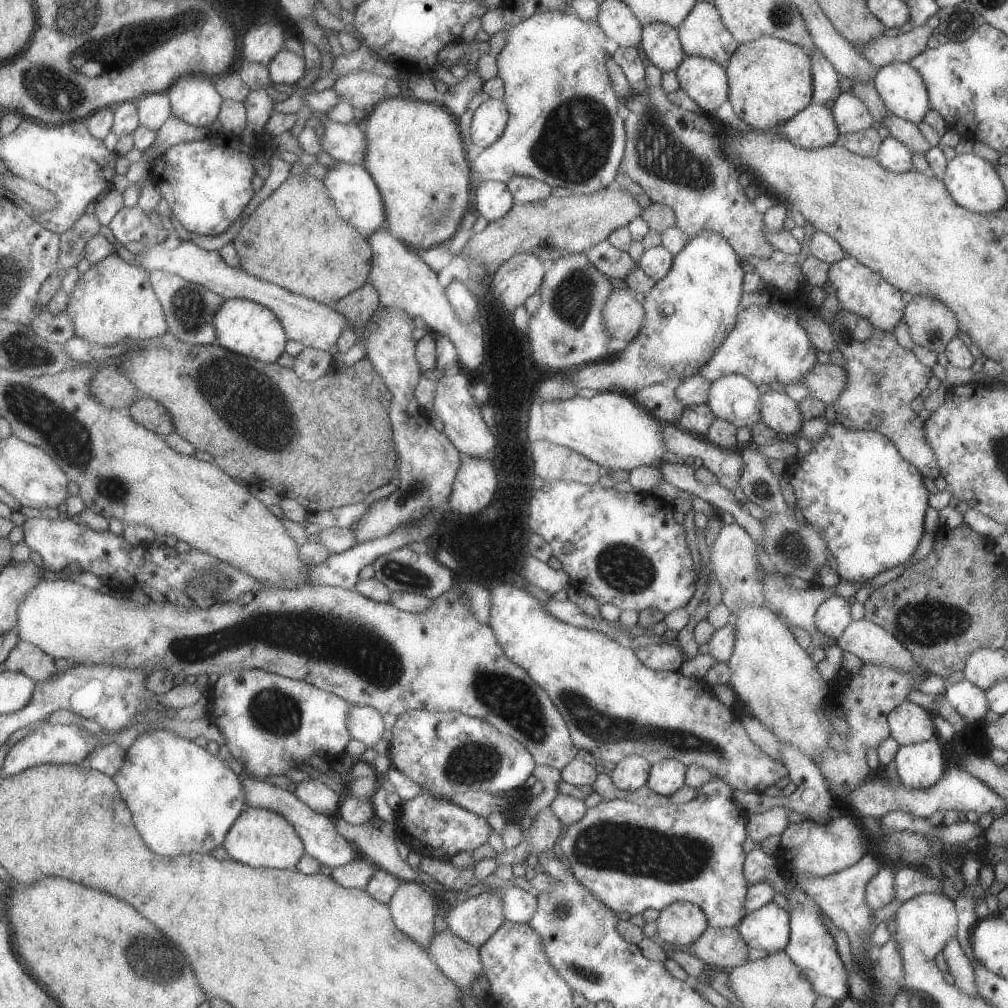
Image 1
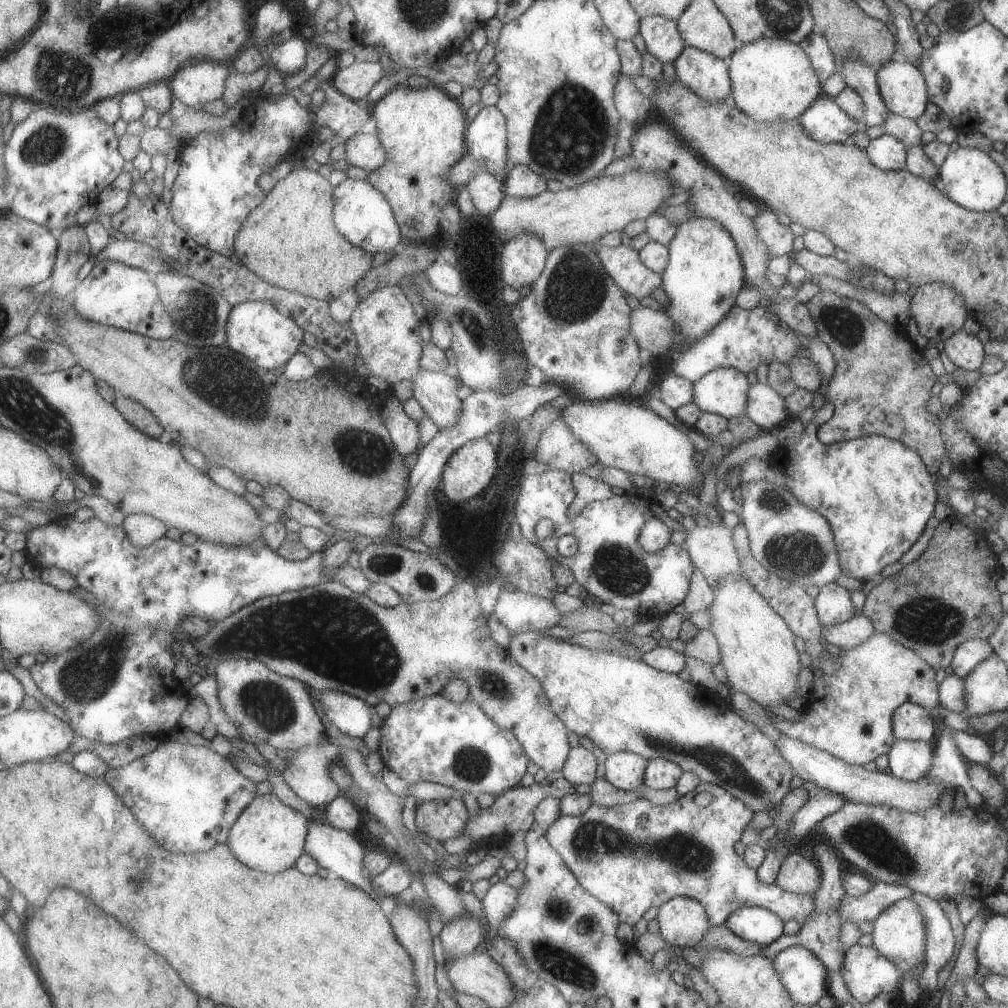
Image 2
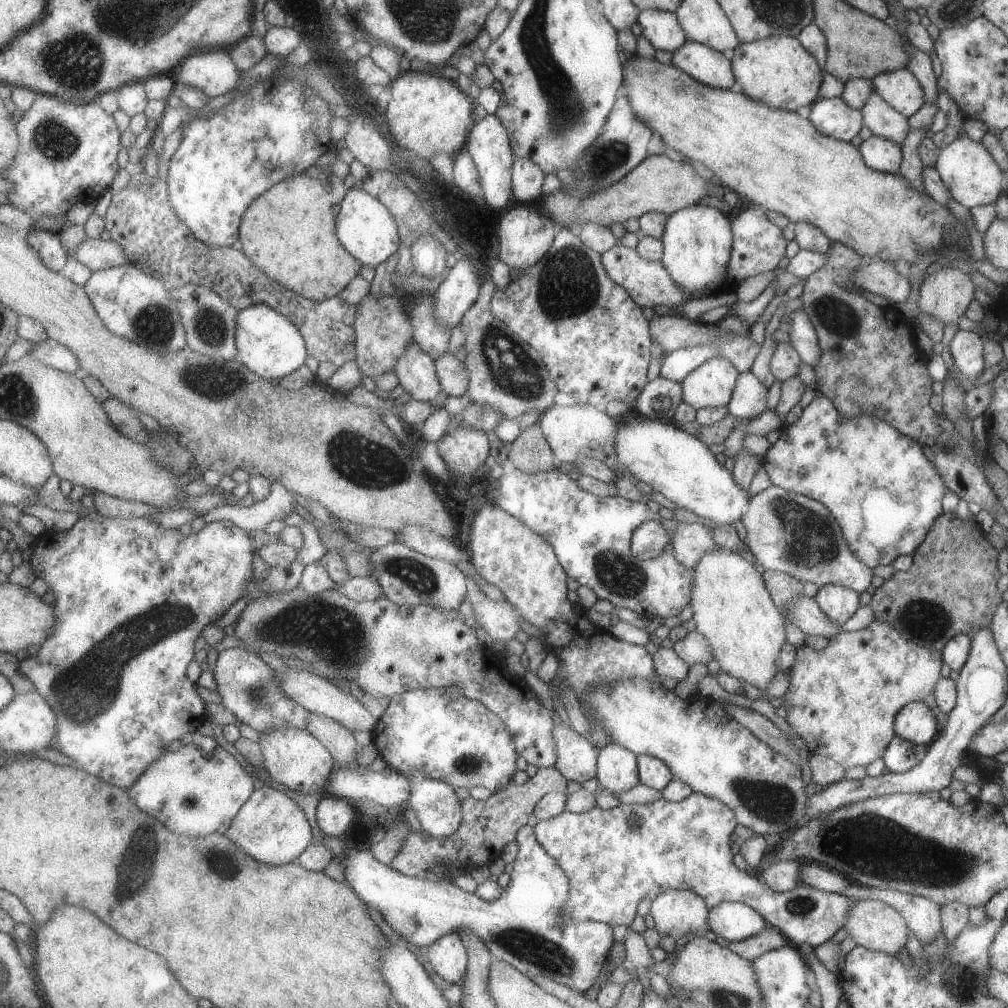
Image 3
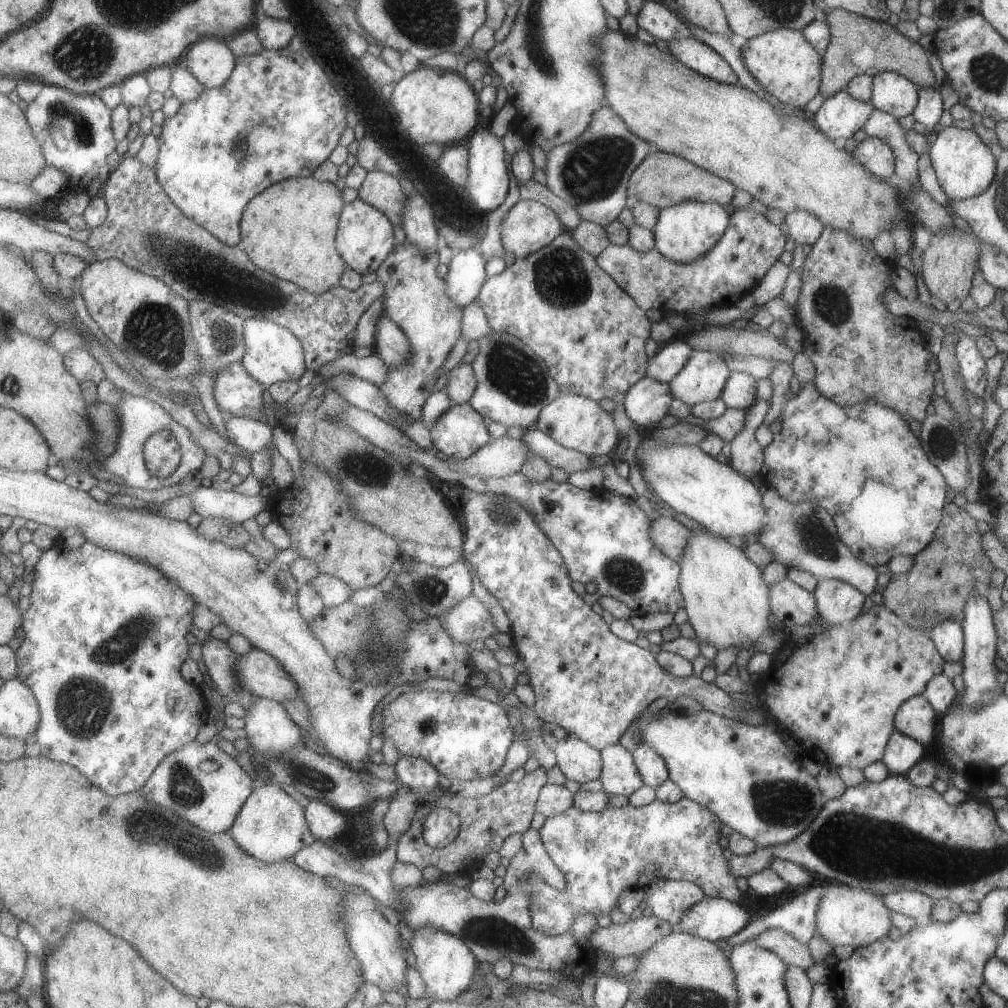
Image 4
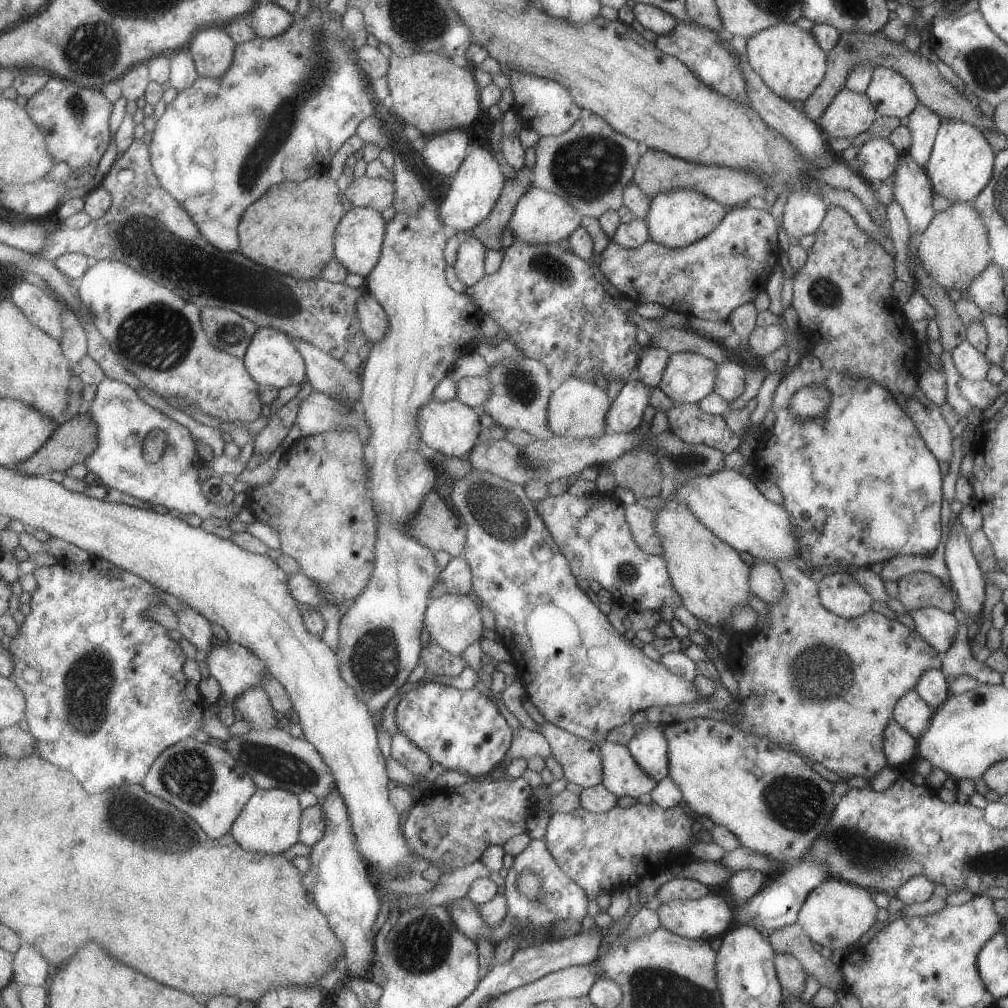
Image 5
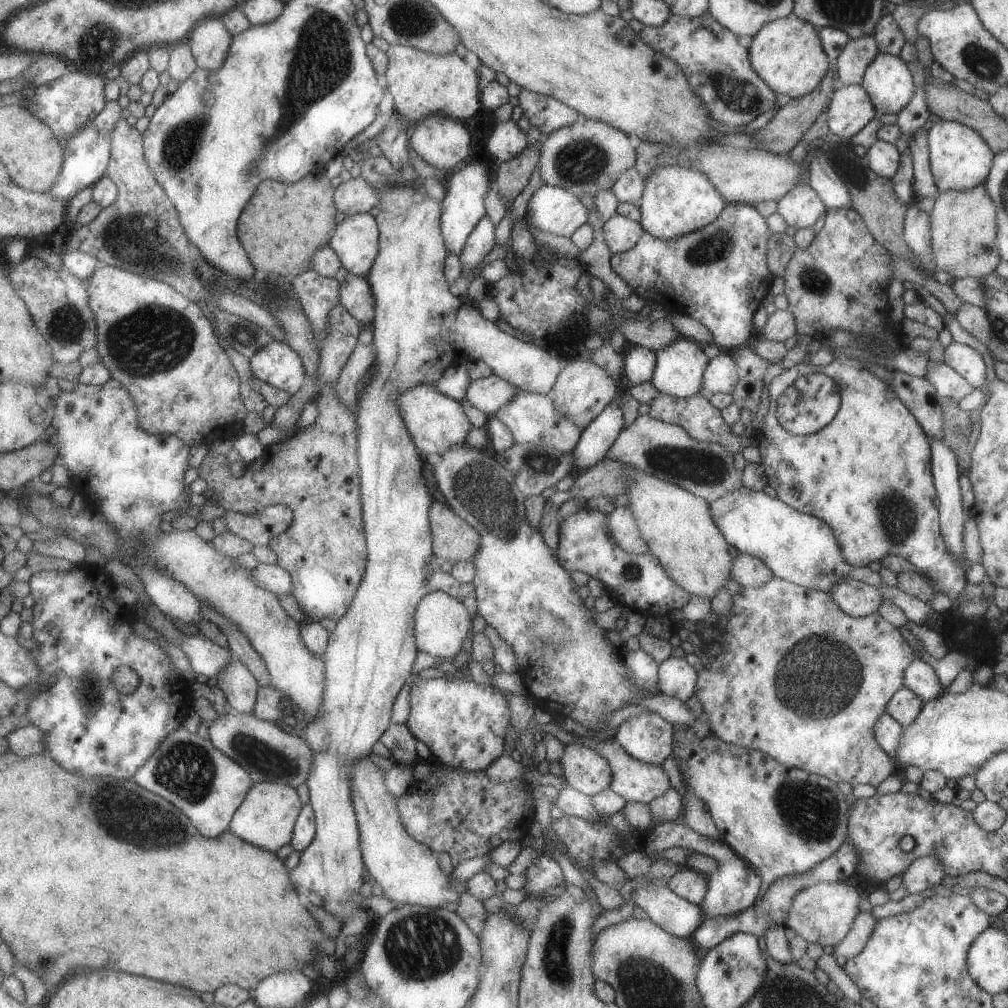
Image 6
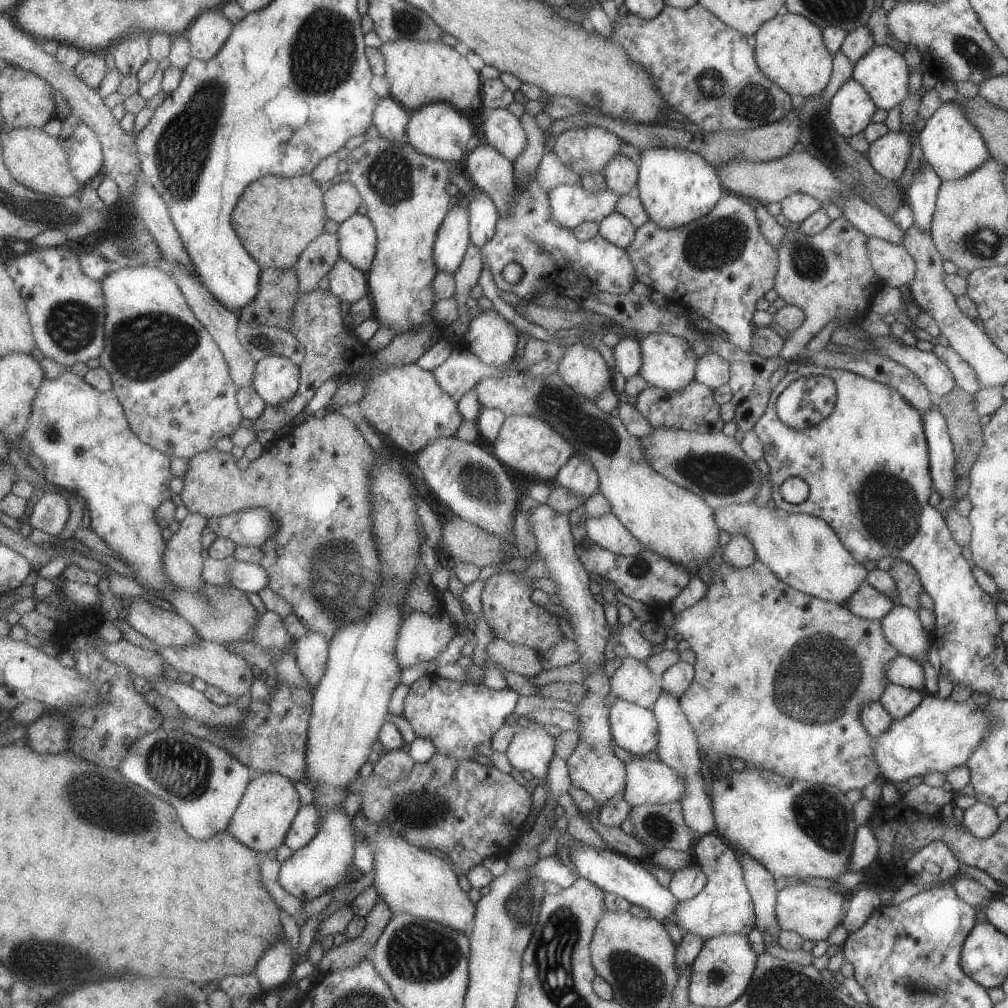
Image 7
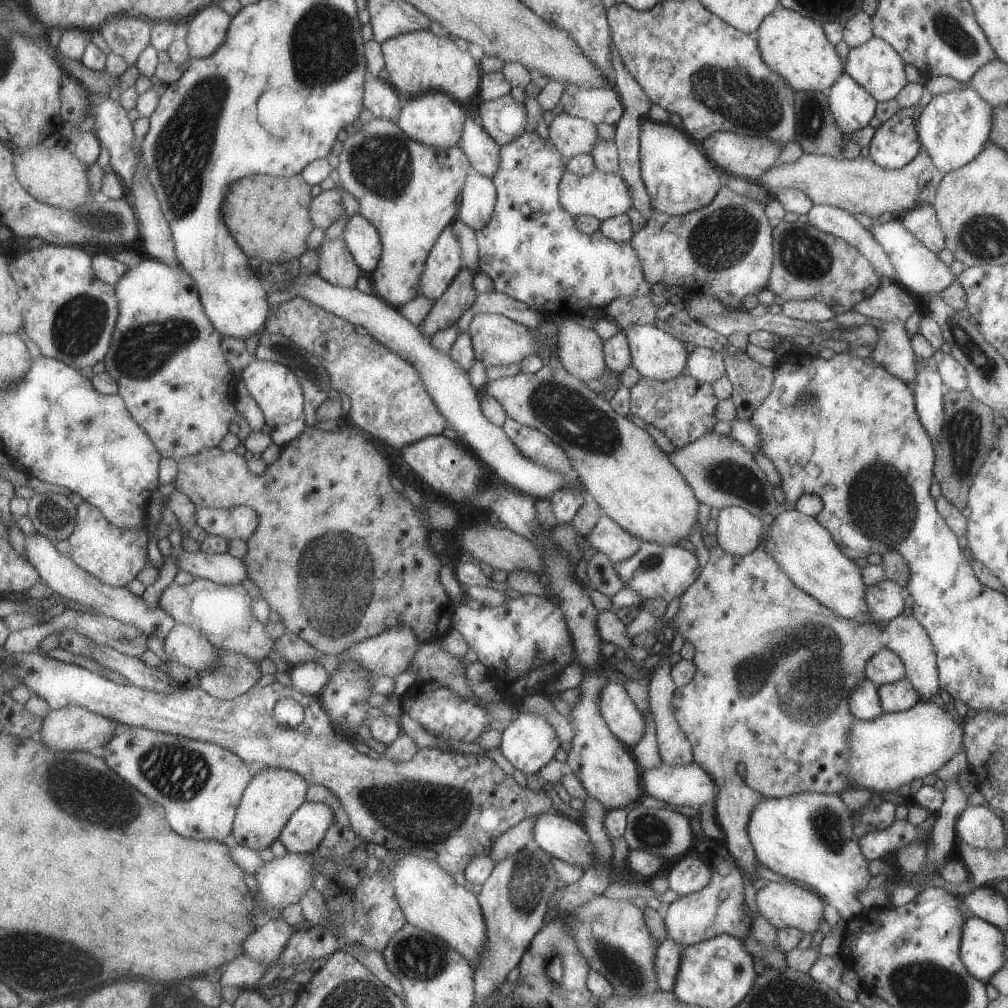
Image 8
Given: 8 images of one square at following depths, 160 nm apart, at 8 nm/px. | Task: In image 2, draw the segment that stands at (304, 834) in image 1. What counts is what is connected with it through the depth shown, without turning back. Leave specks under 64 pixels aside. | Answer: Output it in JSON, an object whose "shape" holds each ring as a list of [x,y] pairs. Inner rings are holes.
{"shape":[[[310,821],[305,850],[311,854],[311,856],[314,856],[322,867],[327,870],[332,870],[339,877],[343,877],[345,880],[352,882],[355,886],[373,895],[377,900],[391,898],[394,906],[396,907],[398,905],[401,896],[385,897],[380,891],[377,891],[376,887],[372,884],[372,878],[364,871],[366,848],[361,844],[359,838],[355,838],[353,832],[339,830],[333,825]]]}

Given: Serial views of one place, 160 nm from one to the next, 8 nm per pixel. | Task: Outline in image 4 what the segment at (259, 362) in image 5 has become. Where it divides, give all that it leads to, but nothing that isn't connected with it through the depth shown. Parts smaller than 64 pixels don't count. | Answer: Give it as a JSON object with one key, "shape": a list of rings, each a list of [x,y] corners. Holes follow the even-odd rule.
{"shape":[[[253,317],[245,321],[244,335],[247,350],[243,364],[249,374],[252,374],[267,388],[275,383],[299,380],[307,372],[308,366],[304,344],[292,330],[269,319]]]}

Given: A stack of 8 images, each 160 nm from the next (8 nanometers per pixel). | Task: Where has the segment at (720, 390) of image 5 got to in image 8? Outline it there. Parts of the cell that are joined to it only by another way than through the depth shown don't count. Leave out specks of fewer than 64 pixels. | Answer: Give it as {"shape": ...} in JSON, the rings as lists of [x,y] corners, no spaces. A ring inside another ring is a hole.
{"shape":[[[695,347],[687,354],[684,372],[710,384],[725,375],[723,358],[717,352],[704,347]]]}

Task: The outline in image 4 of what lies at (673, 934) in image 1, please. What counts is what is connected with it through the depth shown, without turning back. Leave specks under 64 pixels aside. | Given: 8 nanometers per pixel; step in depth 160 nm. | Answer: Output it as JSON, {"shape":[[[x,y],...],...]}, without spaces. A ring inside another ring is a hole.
{"shape":[[[657,879],[643,887],[646,906],[652,915],[668,922],[677,930],[681,915],[696,905],[704,894],[701,889],[689,881],[668,881]]]}

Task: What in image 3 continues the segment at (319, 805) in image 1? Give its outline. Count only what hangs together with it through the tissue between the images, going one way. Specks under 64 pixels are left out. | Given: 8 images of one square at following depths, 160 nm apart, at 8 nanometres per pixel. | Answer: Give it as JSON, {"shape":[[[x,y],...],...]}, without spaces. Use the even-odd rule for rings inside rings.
{"shape":[[[282,726],[267,735],[261,735],[259,745],[265,758],[265,772],[276,783],[303,795],[319,798],[325,796],[326,787],[337,764],[332,751],[311,732],[297,727]]]}

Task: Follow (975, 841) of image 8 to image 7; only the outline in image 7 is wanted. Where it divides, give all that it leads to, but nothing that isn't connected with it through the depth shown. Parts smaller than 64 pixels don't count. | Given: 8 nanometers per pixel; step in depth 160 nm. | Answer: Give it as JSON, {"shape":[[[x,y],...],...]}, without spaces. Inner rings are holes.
{"shape":[[[975,801],[962,813],[962,825],[977,838],[989,837],[999,826],[1000,819],[992,806]]]}

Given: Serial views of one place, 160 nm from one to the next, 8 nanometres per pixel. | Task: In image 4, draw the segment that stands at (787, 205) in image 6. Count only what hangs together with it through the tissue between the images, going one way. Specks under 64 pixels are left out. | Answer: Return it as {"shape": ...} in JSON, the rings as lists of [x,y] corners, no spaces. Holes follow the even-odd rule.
{"shape":[[[795,210],[784,217],[787,232],[799,246],[813,246],[823,230],[823,224],[807,211]]]}

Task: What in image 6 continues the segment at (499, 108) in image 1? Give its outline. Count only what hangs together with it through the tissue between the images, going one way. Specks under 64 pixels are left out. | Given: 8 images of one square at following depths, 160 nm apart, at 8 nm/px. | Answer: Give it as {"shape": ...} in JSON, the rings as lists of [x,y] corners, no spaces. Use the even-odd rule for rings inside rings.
{"shape":[[[469,159],[463,168],[455,171],[449,181],[448,192],[445,194],[443,201],[442,214],[442,233],[446,240],[446,245],[451,253],[458,255],[464,249],[468,242],[468,238],[473,234],[477,228],[481,218],[485,215],[485,194],[489,190],[489,168],[479,162],[477,159]]]}

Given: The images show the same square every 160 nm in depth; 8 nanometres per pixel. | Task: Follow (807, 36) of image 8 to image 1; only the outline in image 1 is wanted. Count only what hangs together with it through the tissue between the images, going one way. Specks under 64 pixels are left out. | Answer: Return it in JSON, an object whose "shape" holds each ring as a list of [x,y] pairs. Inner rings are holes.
{"shape":[[[763,36],[752,42],[739,43],[724,69],[733,113],[757,130],[776,128],[787,122],[812,103],[810,69],[808,53],[789,42]]]}

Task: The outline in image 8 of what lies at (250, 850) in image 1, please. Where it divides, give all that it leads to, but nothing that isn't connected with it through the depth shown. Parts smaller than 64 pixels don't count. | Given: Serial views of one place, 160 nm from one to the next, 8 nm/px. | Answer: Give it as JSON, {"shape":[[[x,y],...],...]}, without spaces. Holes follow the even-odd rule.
{"shape":[[[267,768],[255,774],[237,812],[232,840],[253,851],[270,848],[275,840],[280,840],[293,814],[307,801],[309,789],[309,782],[293,770]]]}

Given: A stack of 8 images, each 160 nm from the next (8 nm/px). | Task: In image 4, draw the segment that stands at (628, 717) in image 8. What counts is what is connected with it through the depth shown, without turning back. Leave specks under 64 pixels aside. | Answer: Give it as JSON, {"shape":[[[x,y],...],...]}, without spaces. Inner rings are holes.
{"shape":[[[638,745],[632,753],[635,768],[644,785],[657,788],[668,779],[664,760],[647,745]]]}

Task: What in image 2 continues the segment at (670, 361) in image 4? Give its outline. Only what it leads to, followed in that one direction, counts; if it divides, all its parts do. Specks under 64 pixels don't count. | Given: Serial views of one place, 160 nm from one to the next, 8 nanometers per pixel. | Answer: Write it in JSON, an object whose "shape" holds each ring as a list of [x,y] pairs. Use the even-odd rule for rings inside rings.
{"shape":[[[763,303],[752,309],[733,306],[728,310],[726,318],[721,319],[707,336],[671,362],[669,372],[694,383],[704,374],[718,368],[733,367],[743,374],[753,373],[761,362],[767,366],[771,361],[787,364],[793,357],[799,358],[801,354],[800,337],[770,313]]]}

